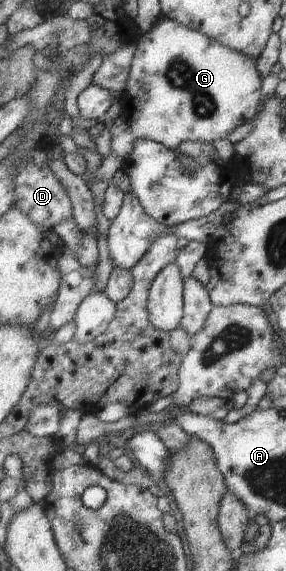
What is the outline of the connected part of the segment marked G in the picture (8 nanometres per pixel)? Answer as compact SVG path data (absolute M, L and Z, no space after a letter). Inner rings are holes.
M163 18L161 21L153 24L149 31L143 32L137 41L137 48L132 57L126 88L121 92L122 110L120 116L116 119L116 123L113 123L112 128L109 129L111 151L104 159L104 164L98 173L99 177L110 183L110 179L115 175L115 173L117 173L117 169L125 170L126 162L132 155L132 151L136 147L138 139L153 140L165 144L172 150L178 148L183 142L207 142L212 144L213 142L227 139L227 137L229 137L237 127L252 122L254 117L258 114L257 109L259 109L259 103L261 103L261 83L263 83L263 78L258 70L258 60L255 58L245 55L243 52L235 51L233 48L221 44L219 40L205 35L205 32L199 31L198 29L193 30L176 19Z

